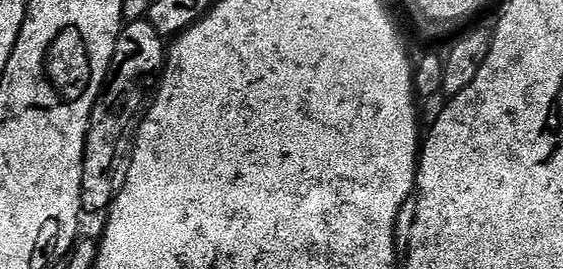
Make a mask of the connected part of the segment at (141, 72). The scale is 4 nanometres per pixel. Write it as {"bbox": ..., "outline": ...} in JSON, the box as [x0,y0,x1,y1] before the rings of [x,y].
{"bbox":[81,19,166,214],"outline":[[[148,19],[122,24],[121,34],[115,43],[115,55],[109,64],[109,74],[105,76],[105,84],[102,85],[101,94],[91,111],[89,130],[85,136],[81,207],[86,214],[104,214],[113,204],[115,196],[113,164],[121,153],[121,144],[124,143],[125,136],[128,133],[130,136],[151,90],[158,84],[161,74],[165,71],[166,56],[166,38],[162,37],[159,31],[155,31],[155,27]]]}

